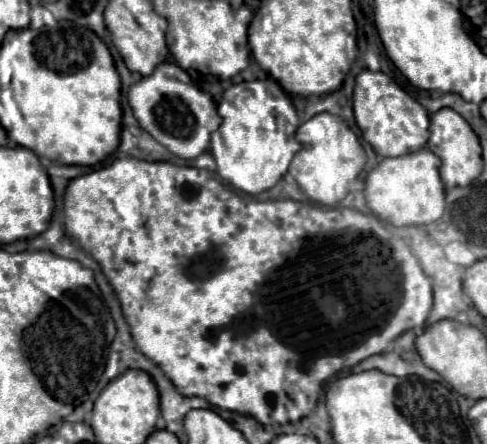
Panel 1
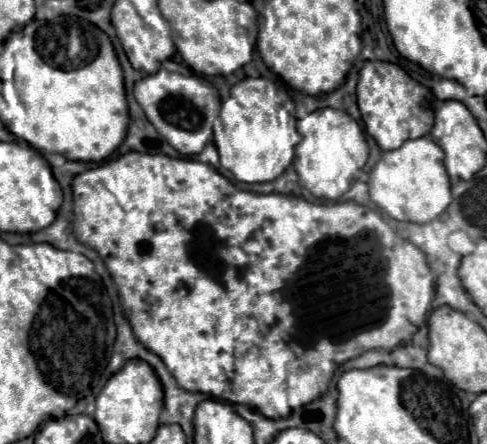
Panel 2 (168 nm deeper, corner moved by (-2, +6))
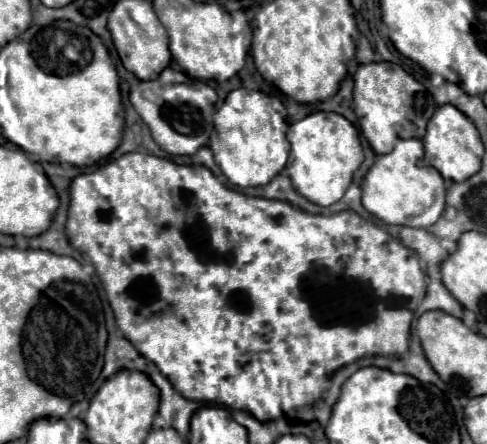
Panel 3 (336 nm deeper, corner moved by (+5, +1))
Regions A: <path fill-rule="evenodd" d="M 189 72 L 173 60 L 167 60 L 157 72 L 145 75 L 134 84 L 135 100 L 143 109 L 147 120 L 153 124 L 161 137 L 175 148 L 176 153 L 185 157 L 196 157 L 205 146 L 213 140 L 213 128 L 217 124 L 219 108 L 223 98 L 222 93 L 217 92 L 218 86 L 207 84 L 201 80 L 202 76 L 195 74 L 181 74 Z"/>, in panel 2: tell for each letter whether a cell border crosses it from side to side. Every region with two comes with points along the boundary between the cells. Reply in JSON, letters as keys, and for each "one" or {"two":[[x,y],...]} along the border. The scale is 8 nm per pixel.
{"A":"one"}

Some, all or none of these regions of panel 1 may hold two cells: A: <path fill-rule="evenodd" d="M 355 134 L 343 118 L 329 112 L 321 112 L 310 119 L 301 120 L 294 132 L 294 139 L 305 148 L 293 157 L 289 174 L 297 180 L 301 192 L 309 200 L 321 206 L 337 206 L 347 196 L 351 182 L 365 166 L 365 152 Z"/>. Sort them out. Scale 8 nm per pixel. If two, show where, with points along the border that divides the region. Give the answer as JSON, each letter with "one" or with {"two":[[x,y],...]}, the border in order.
{"A":"one"}

